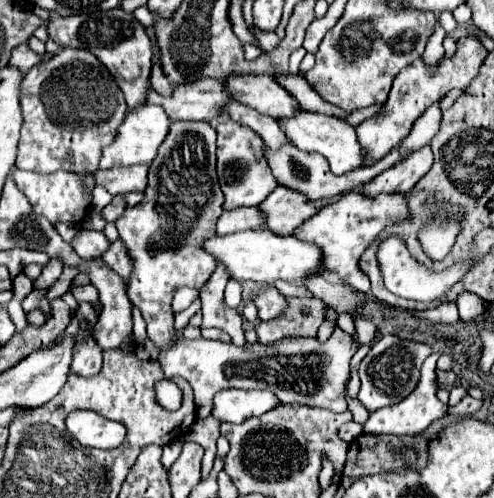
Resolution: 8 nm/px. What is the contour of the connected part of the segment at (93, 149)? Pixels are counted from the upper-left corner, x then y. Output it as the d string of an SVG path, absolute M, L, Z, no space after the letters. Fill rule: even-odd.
M62 49L52 59L34 65L28 71L28 75L22 79L20 109L24 123L18 143L18 159L16 159L18 169L38 171L38 173L54 173L58 169L72 173L94 173L98 169L102 147L106 147L106 143L114 139L114 131L118 129L118 123L122 123L126 115L126 101L122 97L120 87L106 73L102 63L98 63L98 59L90 55L90 51Z

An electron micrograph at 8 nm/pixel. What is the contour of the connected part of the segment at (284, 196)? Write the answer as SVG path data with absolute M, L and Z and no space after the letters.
M276 187L260 205L260 213L264 215L264 229L272 231L274 235L290 235L302 219L308 219L318 211L318 207L324 207L334 199L320 199L318 203L306 203L298 191L286 191L286 187Z

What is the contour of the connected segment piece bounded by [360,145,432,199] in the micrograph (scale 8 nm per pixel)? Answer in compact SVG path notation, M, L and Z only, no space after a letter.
M422 147L420 151L414 151L406 159L402 159L400 165L390 167L388 171L374 177L370 183L362 187L362 195L366 197L378 197L382 193L408 193L422 175L428 173L432 167L432 151L430 147Z

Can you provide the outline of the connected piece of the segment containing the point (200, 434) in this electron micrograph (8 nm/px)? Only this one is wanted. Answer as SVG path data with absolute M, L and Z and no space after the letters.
M198 417L194 427L190 427L190 435L186 435L186 439L196 441L204 447L204 457L202 458L202 479L208 477L210 469L213 467L214 455L216 455L216 441L218 441L218 419L210 419L210 417Z

